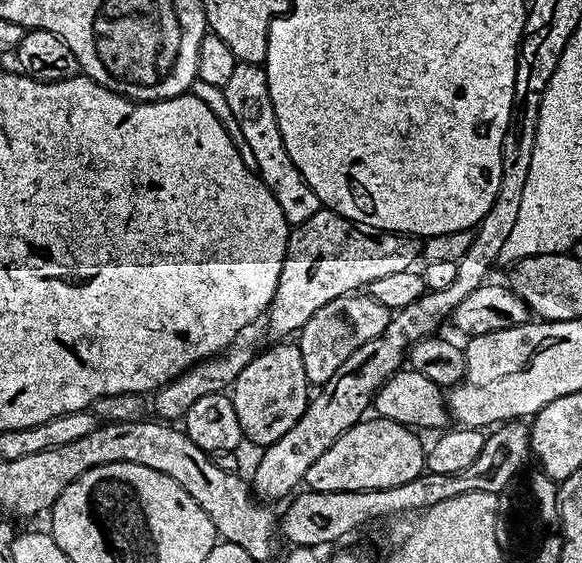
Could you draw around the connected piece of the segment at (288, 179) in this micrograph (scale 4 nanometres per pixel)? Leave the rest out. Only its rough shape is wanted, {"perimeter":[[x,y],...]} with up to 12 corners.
{"perimeter":[[260,64],[225,87],[252,167],[290,226],[322,211],[291,162]]}

